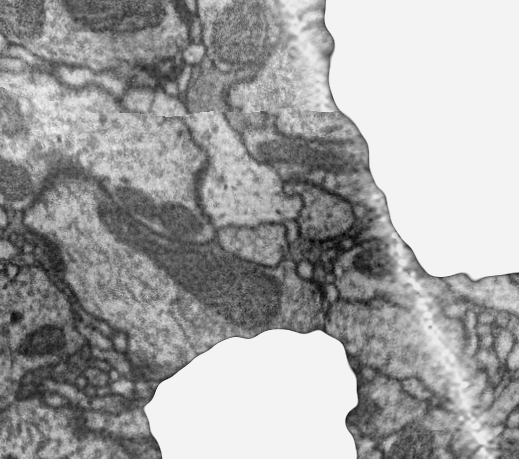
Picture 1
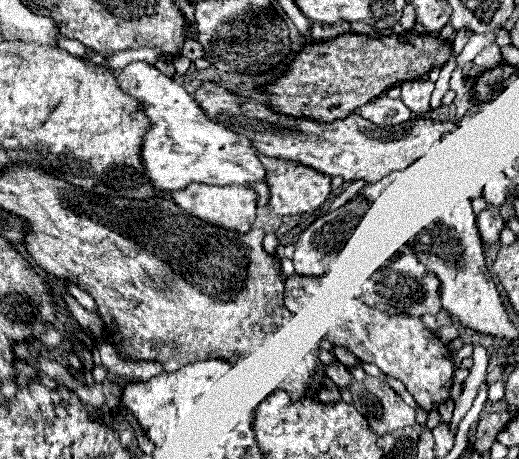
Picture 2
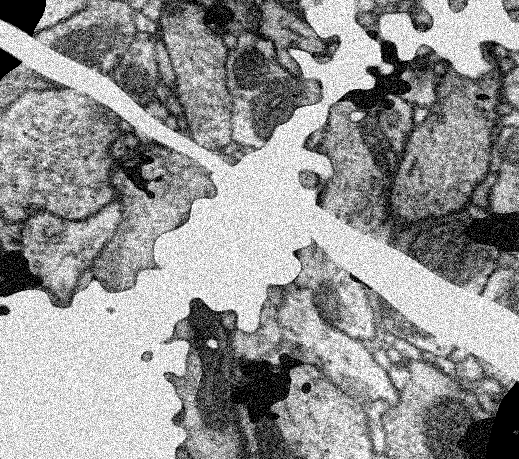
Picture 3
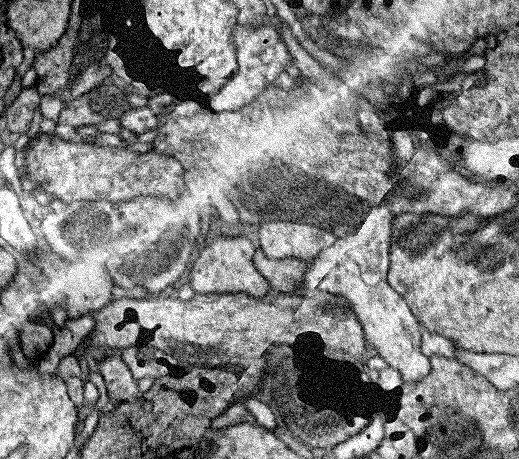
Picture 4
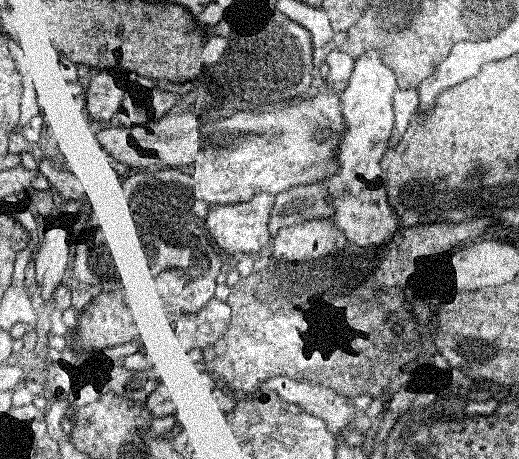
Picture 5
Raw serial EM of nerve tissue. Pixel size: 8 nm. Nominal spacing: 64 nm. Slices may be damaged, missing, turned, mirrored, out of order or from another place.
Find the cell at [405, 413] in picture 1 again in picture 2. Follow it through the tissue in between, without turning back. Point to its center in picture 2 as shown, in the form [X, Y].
[378, 404]

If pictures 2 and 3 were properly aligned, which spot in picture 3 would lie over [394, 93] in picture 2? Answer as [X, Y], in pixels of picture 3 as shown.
[422, 115]

